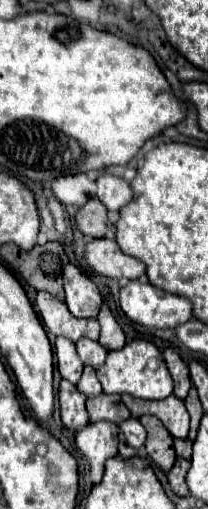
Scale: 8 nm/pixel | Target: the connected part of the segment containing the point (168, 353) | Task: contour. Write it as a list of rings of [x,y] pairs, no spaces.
[[[165,350],[163,352],[163,358],[165,358],[165,364],[173,376],[173,382],[175,382],[175,388],[173,388],[173,394],[181,400],[185,400],[185,396],[189,394],[189,388],[191,388],[191,380],[189,380],[189,368],[187,364],[179,358],[177,352],[173,350]]]

